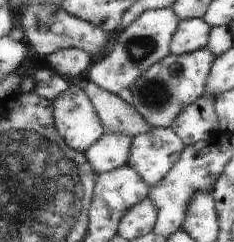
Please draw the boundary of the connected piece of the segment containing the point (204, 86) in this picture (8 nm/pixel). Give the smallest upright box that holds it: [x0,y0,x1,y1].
[127,47,216,128]

